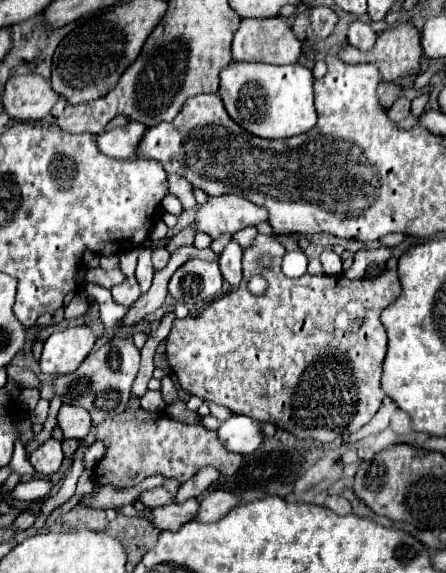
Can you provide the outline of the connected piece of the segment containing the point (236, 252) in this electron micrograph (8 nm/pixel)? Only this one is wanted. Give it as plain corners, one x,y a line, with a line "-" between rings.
233,239
229,241
223,255
219,257
223,279
229,281
233,287
241,283
241,257
243,257
243,247

